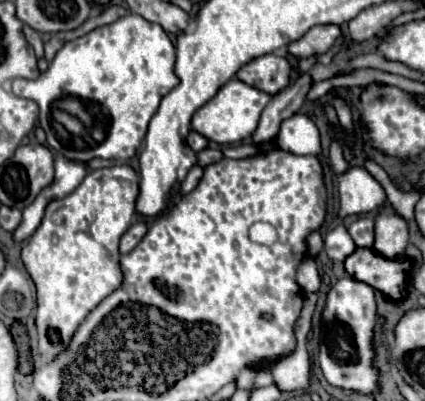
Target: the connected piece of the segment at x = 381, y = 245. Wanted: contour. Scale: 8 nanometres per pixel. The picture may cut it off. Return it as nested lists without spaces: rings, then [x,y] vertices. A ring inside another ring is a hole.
[[[378,213],[374,251],[386,259],[398,259],[408,245],[408,223],[394,213]]]

